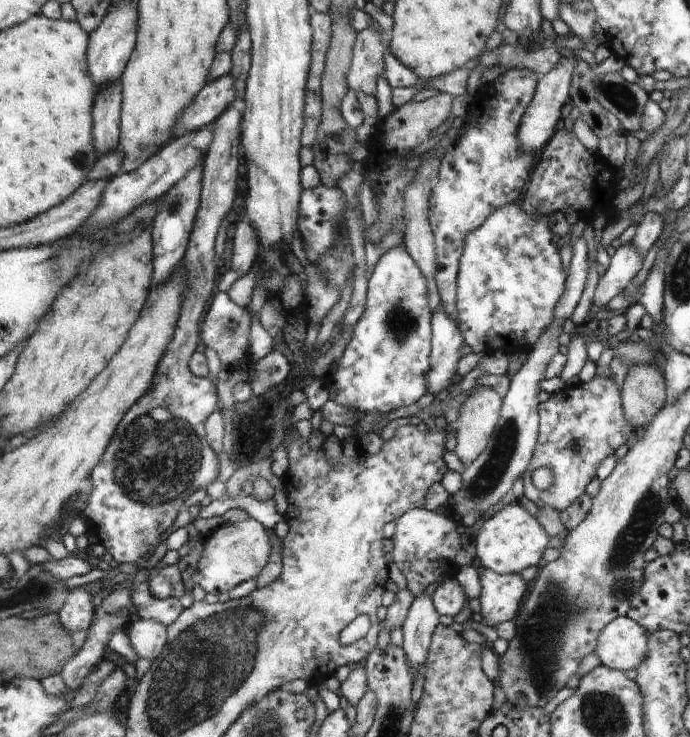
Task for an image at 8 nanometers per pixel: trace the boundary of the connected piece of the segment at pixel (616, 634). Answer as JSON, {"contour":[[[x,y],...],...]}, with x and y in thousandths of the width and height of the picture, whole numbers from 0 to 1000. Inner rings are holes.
{"contour":[[[910,834],[890,840],[887,845],[875,852],[871,862],[867,863],[867,882],[862,883],[867,896],[872,902],[896,908],[901,912],[907,909],[923,909],[925,904],[936,896],[941,889],[942,858],[923,843],[914,840]]]}

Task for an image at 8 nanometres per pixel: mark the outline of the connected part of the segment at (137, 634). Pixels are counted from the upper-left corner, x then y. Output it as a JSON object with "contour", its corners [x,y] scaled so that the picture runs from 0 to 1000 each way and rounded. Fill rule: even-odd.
{"contour":[[[196,839],[183,851],[188,874],[201,893],[222,897],[245,868],[243,852],[228,841]]]}

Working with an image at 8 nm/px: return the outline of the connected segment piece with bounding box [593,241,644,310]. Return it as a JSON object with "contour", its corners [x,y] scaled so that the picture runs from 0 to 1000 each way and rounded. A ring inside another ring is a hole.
{"contour":[[[916,327],[900,331],[886,347],[884,361],[871,366],[867,388],[861,393],[859,412],[872,415],[874,421],[887,404],[910,392],[932,357],[933,347],[922,342]]]}

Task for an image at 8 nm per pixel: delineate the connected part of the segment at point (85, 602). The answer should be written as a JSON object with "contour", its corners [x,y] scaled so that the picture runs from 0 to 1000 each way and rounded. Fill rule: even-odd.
{"contour":[[[128,794],[107,796],[99,806],[93,822],[84,832],[86,841],[99,856],[119,856],[130,852],[136,836],[133,809]]]}

